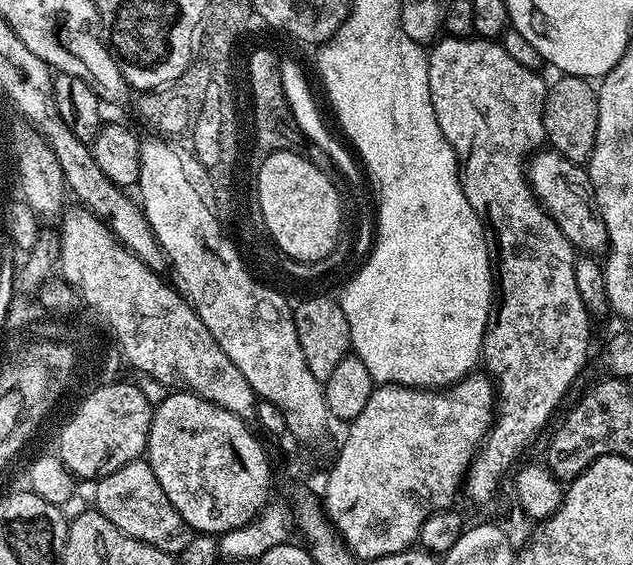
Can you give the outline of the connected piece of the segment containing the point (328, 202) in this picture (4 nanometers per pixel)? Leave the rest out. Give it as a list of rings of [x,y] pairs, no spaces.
[[[288,149],[270,154],[256,171],[264,224],[272,229],[278,242],[298,258],[318,258],[326,254],[338,226],[337,199],[330,189],[331,181],[322,178],[314,167],[306,154]]]

